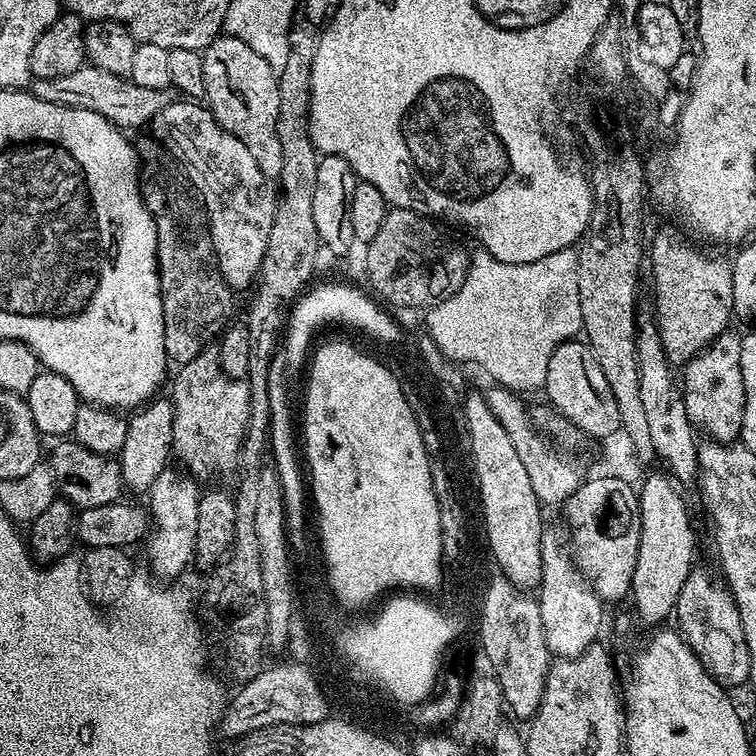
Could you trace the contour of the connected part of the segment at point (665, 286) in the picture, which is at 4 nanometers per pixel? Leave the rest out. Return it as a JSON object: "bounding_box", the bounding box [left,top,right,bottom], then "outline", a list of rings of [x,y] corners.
{"bounding_box":[652,228,734,366],"outline":[[[660,228],[652,240],[652,280],[656,283],[655,322],[660,327],[666,358],[674,366],[689,364],[723,332],[729,331],[731,324],[728,323],[734,320],[734,282],[731,263],[712,252],[703,252],[702,249],[695,248],[691,244],[693,241],[687,235],[684,236],[679,236],[672,228]]]}

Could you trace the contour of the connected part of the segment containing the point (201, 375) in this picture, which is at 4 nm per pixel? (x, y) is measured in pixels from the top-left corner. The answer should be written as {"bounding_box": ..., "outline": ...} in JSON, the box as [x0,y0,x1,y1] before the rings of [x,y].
{"bounding_box":[172,345,251,477],"outline":[[[217,345],[204,348],[190,362],[175,369],[176,377],[172,380],[172,451],[175,459],[180,459],[185,469],[193,477],[212,476],[215,472],[228,472],[237,467],[240,448],[243,446],[244,432],[247,430],[248,415],[251,412],[250,390],[247,379],[231,380],[220,370],[220,351]]]}

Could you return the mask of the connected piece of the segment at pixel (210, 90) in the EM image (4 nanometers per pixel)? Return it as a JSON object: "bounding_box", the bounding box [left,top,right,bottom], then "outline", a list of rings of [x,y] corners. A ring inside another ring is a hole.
{"bounding_box":[202,34,282,178],"outline":[[[227,34],[216,37],[202,52],[202,74],[204,75],[204,96],[206,107],[212,117],[238,142],[250,150],[258,170],[269,178],[279,177],[282,170],[282,142],[278,142],[278,82],[277,72],[270,62],[250,50],[246,42]]]}

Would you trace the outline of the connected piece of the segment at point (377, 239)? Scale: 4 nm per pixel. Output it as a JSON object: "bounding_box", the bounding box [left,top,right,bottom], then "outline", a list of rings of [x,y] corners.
{"bounding_box":[364,207,469,310],"outline":[[[389,207],[382,230],[367,244],[364,256],[371,291],[381,301],[389,300],[396,308],[427,310],[460,289],[468,273],[469,249],[451,240],[439,227],[443,228],[435,219],[418,212]]]}

